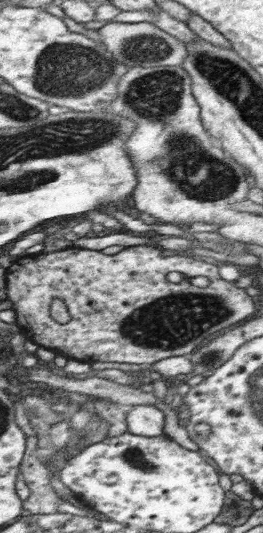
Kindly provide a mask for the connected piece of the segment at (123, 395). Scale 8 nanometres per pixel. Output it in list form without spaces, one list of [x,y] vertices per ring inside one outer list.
[[[106,378],[65,380],[61,388],[66,392],[77,392],[77,394],[104,399],[121,407],[152,406],[155,402],[159,402],[156,392],[147,393],[141,388],[122,385]]]

